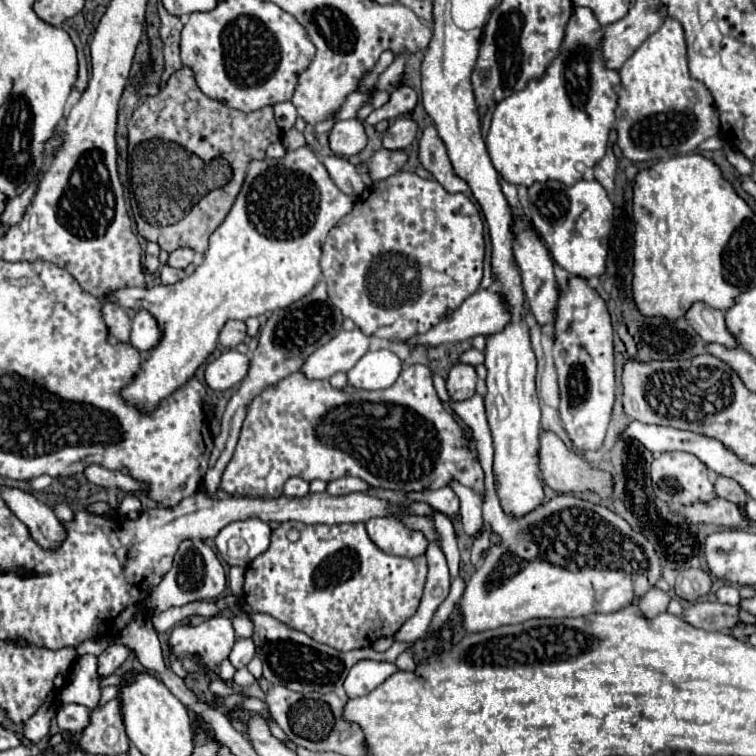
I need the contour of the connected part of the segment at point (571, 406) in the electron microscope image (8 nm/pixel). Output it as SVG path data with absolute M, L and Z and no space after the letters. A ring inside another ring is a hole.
M571 275L567 283L557 285L557 289L559 301L553 323L553 359L559 375L561 421L565 423L565 429L577 451L599 449L603 445L615 401L611 317L605 301L587 285L587 279Z

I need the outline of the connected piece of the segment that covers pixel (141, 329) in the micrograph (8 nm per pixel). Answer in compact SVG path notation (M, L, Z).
M139 311L133 319L131 325L131 345L141 351L147 353L149 349L153 349L153 345L157 345L157 341L161 339L161 331L157 329L157 321L153 321L153 317L147 311Z

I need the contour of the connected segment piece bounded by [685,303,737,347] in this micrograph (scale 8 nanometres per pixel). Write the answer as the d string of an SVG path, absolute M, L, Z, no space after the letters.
M693 303L685 313L687 323L707 343L721 343L725 347L737 347L735 337L725 329L725 313L705 303Z

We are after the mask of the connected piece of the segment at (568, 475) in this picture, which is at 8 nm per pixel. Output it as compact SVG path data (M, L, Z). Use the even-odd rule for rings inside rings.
M551 431L541 435L539 447L539 465L545 477L545 483L557 493L595 493L601 499L609 499L613 495L613 479L607 471L591 467L579 453L573 453L565 447L565 443Z

